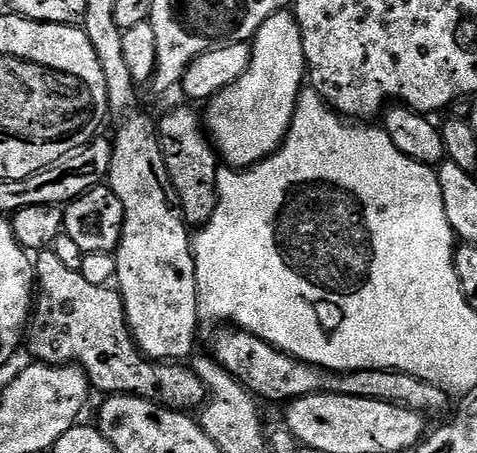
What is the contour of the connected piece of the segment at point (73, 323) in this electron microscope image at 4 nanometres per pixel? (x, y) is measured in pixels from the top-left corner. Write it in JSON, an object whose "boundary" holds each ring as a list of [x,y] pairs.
{"boundary":[[[53,248],[41,250],[33,262],[36,296],[24,345],[30,348],[35,362],[78,366],[102,395],[127,393],[129,397],[148,399],[175,411],[194,411],[205,402],[206,388],[193,368],[182,363],[152,361],[140,352],[130,334],[117,288],[88,283],[81,271],[64,267]]]}

